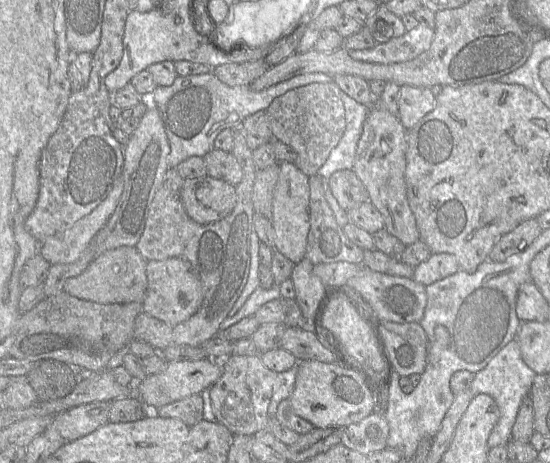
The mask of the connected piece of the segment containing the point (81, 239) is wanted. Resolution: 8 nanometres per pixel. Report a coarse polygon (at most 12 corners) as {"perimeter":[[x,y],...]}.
{"perimeter":[[121,174],[90,214],[40,242],[51,265],[76,261],[113,214]]}

